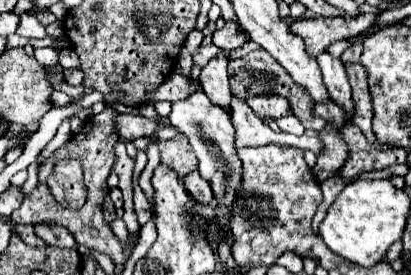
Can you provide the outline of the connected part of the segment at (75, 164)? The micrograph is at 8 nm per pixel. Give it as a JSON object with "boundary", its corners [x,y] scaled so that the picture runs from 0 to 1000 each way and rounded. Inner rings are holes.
{"boundary":[[[165,578],[136,596],[114,673],[148,753],[192,760],[207,742],[212,687],[195,585]]]}

